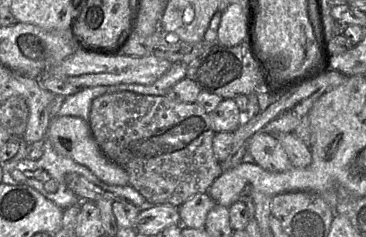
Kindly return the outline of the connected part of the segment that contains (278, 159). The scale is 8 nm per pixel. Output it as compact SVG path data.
M254 133L247 141L247 150L254 163L271 172L283 172L293 167L285 150L273 134Z

